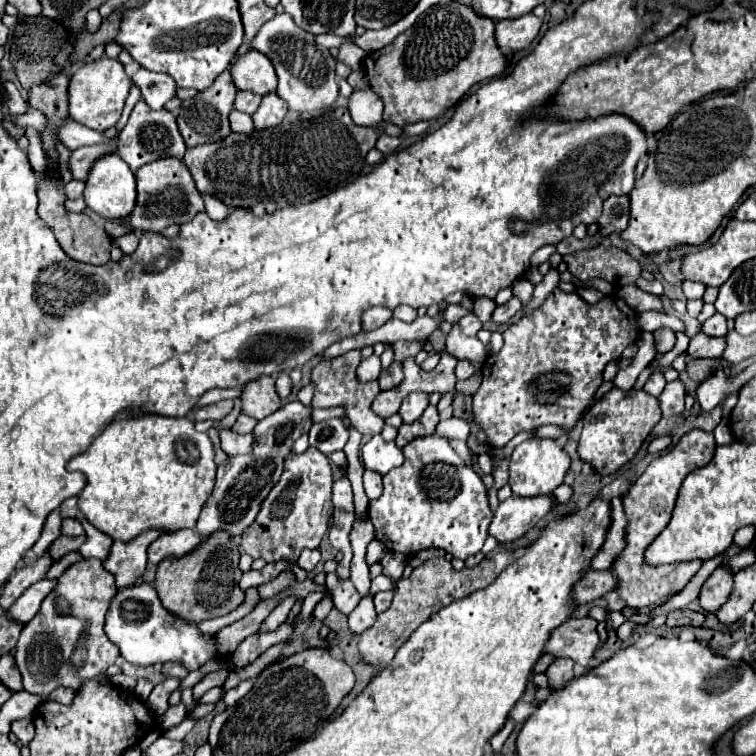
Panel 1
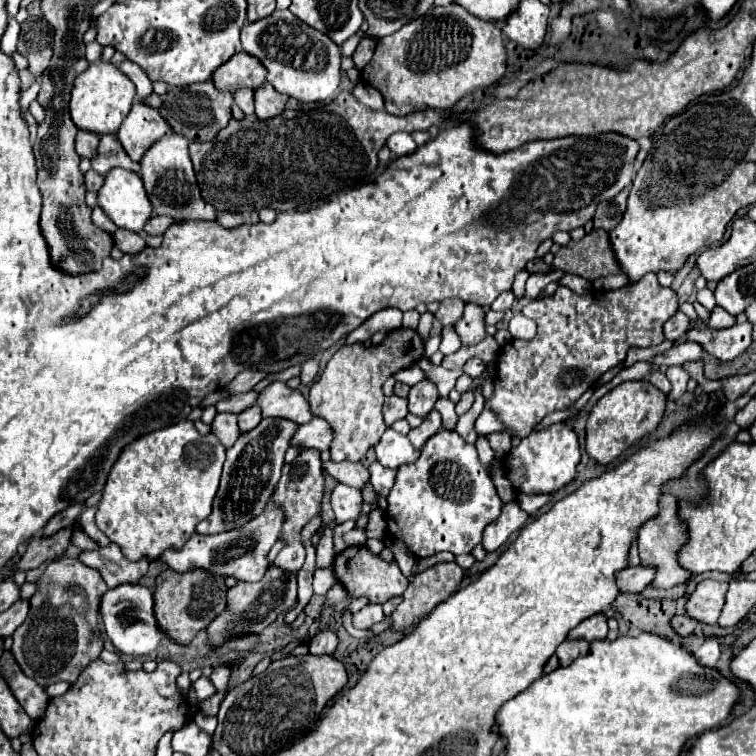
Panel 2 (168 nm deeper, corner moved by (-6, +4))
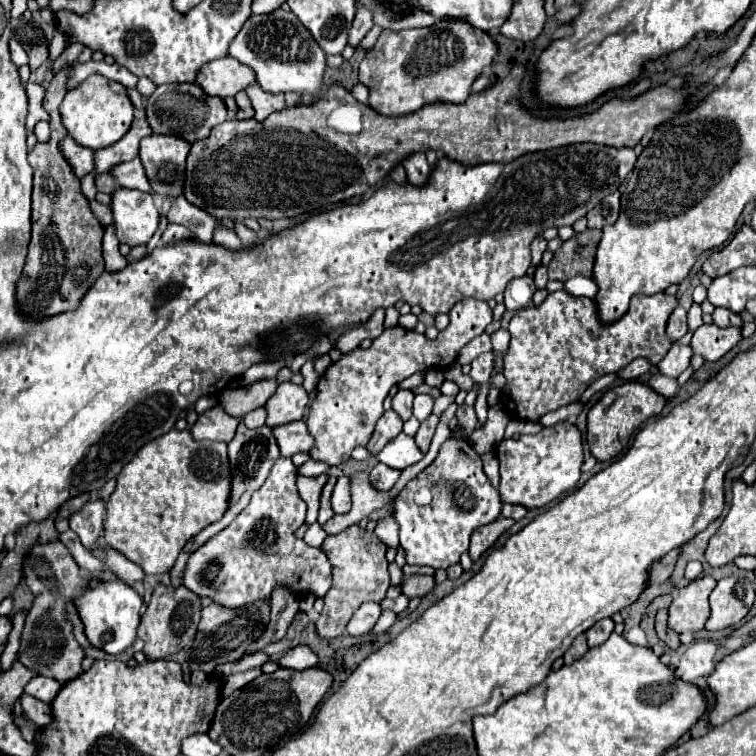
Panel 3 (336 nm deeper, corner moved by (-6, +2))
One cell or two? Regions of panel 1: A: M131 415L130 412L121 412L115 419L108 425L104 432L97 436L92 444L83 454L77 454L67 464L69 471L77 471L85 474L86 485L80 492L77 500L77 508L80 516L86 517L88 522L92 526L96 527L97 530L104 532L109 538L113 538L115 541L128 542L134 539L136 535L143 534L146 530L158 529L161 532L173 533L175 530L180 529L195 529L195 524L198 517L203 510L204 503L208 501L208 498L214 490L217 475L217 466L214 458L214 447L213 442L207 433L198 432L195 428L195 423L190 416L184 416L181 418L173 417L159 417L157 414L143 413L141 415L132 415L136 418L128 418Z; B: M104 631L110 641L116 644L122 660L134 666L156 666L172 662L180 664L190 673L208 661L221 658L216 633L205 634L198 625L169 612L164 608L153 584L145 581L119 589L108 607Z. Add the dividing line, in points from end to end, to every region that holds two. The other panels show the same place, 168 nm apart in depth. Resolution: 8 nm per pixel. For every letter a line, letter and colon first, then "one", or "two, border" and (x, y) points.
A: one
B: one

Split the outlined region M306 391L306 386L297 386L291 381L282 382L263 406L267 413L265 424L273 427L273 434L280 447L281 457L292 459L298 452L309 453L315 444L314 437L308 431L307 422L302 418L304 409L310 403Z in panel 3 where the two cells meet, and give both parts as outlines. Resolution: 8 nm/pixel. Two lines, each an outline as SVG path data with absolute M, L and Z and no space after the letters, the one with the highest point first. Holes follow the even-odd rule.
M291 381L282 382L263 406L270 427L283 426L289 422L303 420L304 409L309 405L306 386L297 386Z
M304 420L273 427L273 434L280 447L281 457L292 459L298 452L309 453L315 444Z

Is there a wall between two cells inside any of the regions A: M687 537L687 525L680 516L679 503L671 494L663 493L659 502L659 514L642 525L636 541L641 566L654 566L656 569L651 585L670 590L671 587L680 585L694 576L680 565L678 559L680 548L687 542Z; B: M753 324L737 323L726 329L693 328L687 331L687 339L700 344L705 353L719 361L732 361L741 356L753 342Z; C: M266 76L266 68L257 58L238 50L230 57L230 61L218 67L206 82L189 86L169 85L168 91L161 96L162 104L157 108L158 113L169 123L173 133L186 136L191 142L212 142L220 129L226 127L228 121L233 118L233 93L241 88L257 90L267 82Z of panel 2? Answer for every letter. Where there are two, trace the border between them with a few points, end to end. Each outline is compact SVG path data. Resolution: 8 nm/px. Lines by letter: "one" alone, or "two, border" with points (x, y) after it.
A: one
B: one
C: two, border (211, 79), (211, 82), (218, 89), (232, 93)

